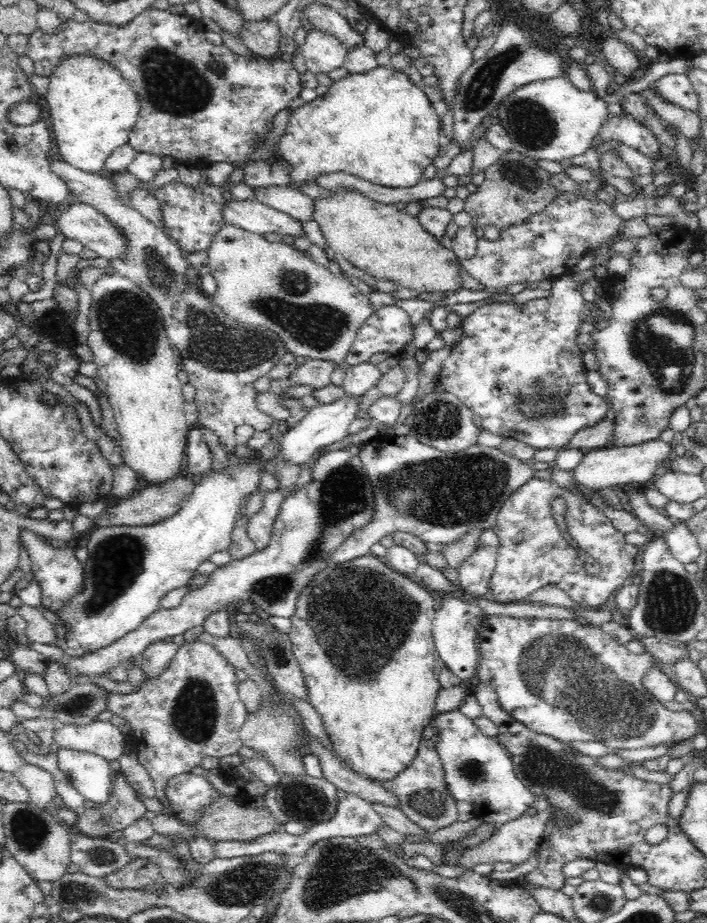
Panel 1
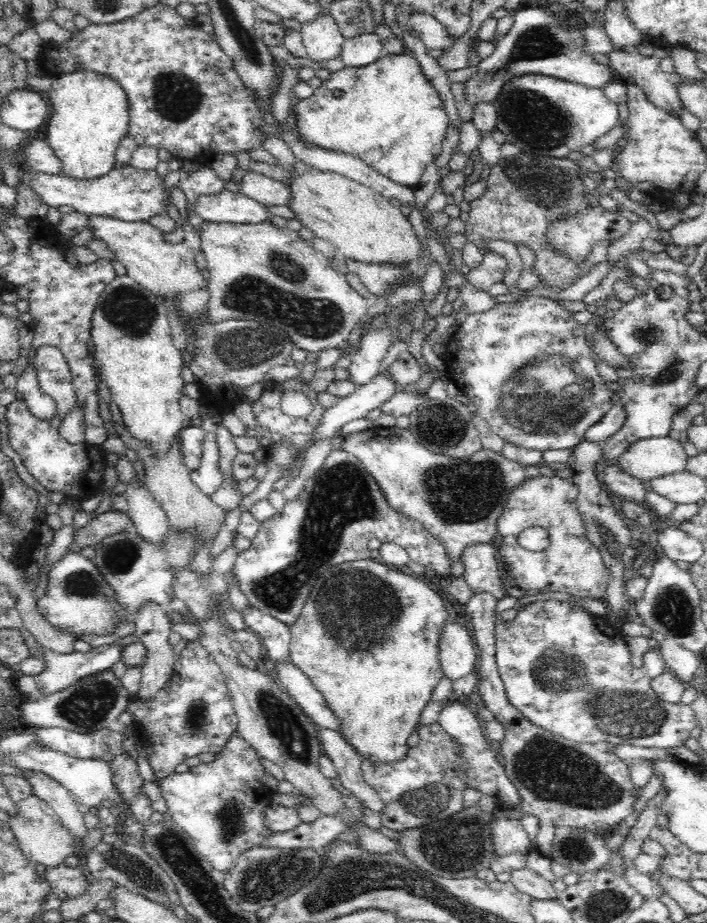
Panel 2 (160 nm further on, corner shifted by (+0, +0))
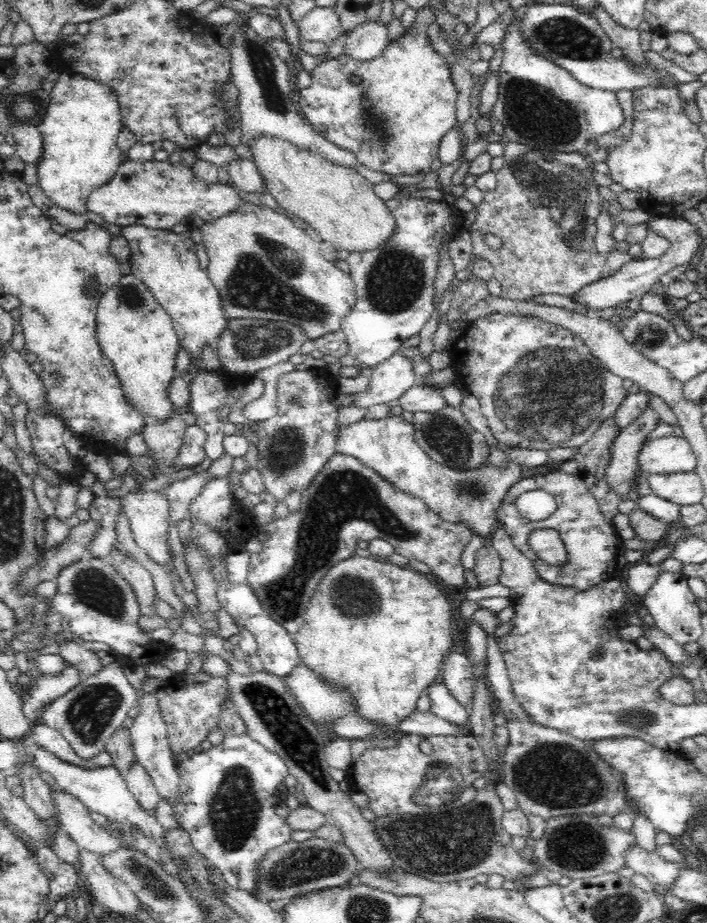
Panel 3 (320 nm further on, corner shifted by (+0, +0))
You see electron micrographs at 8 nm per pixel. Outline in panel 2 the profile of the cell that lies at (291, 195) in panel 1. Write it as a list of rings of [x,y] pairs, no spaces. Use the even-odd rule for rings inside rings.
[[[248,170],[238,174],[236,179],[240,192],[260,204],[268,206],[289,206],[291,194],[286,184]]]

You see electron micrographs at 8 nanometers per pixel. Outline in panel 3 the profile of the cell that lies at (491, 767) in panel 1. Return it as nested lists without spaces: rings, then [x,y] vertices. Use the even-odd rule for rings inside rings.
[[[438,680],[425,691],[430,699],[430,713],[451,724],[460,725],[463,730],[470,731],[469,710],[456,701],[444,683]]]

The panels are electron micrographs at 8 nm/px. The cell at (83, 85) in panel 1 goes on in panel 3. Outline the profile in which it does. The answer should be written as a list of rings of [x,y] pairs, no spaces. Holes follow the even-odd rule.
[[[66,72],[54,81],[38,130],[42,135],[43,153],[36,165],[38,185],[53,204],[84,214],[88,194],[116,174],[122,162],[117,138],[124,126],[117,94],[102,82],[84,75]]]

